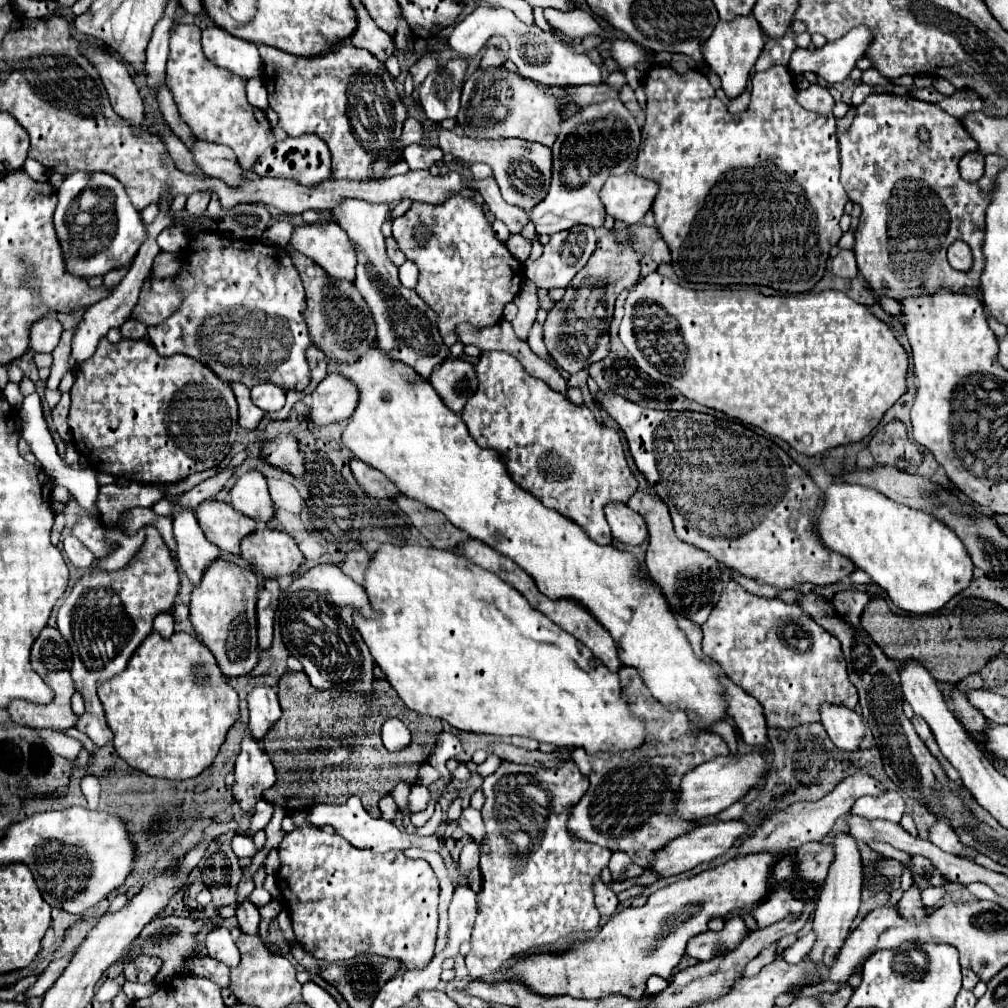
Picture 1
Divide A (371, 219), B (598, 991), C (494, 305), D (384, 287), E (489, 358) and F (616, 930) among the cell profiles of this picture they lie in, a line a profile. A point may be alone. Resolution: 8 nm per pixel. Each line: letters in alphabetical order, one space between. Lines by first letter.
A D
B F
C
E

